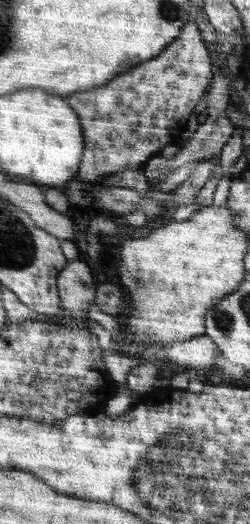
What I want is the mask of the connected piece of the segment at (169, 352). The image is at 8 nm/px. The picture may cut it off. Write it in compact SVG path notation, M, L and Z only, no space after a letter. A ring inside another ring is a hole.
M205 335L188 341L174 341L174 344L166 345L163 350L170 361L186 367L187 370L212 369L216 365L216 357L220 355L216 344Z

